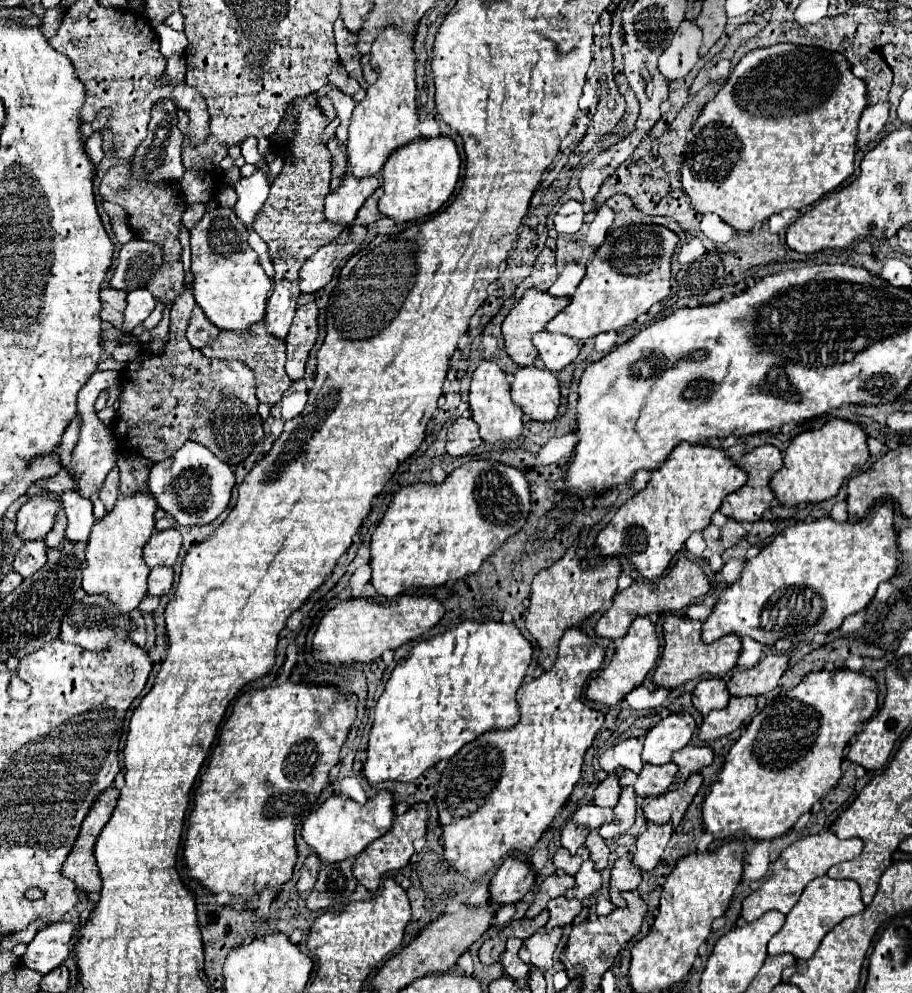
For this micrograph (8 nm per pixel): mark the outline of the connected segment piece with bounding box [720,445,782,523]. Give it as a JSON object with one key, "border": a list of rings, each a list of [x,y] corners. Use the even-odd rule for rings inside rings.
{"border":[[[760,445],[756,449],[752,449],[750,453],[742,455],[736,463],[740,469],[744,469],[748,473],[748,481],[744,487],[740,487],[738,491],[734,491],[732,495],[728,495],[724,501],[722,501],[722,507],[720,507],[720,513],[726,515],[726,517],[732,517],[736,521],[760,521],[762,515],[770,509],[770,503],[774,499],[774,493],[770,489],[770,479],[772,475],[782,469],[782,453],[774,447],[774,445]]]}

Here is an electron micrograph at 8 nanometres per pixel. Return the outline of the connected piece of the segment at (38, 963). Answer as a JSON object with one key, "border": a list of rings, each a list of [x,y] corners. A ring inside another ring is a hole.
{"border":[[[52,923],[50,927],[40,929],[28,945],[26,955],[22,957],[22,965],[42,975],[50,973],[68,959],[72,933],[74,927],[70,923]]]}

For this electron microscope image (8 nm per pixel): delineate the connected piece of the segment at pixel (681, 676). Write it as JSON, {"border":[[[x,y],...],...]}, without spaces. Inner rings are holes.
{"border":[[[666,615],[664,619],[664,645],[662,645],[662,655],[658,661],[658,667],[652,675],[652,683],[656,687],[664,687],[664,689],[676,689],[680,685],[684,685],[690,679],[696,679],[700,675],[714,675],[714,677],[722,677],[724,673],[728,673],[734,665],[736,659],[740,655],[740,637],[738,635],[726,635],[722,639],[718,639],[716,643],[702,643],[700,639],[700,621],[692,621],[688,617],[682,615]]]}

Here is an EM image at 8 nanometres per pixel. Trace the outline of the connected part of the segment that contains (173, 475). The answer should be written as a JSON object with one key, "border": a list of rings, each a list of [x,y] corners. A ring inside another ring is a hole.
{"border":[[[186,441],[170,459],[154,463],[148,475],[148,491],[156,503],[180,525],[212,523],[230,503],[234,489],[234,473],[210,449],[200,443]]]}

